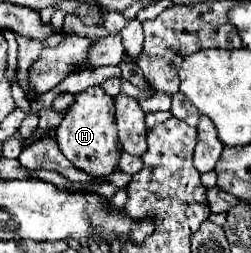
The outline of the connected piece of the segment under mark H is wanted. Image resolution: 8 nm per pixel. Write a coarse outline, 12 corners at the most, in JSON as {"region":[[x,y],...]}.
{"region":[[76,94],[56,140],[82,172],[118,166],[114,100]]}

